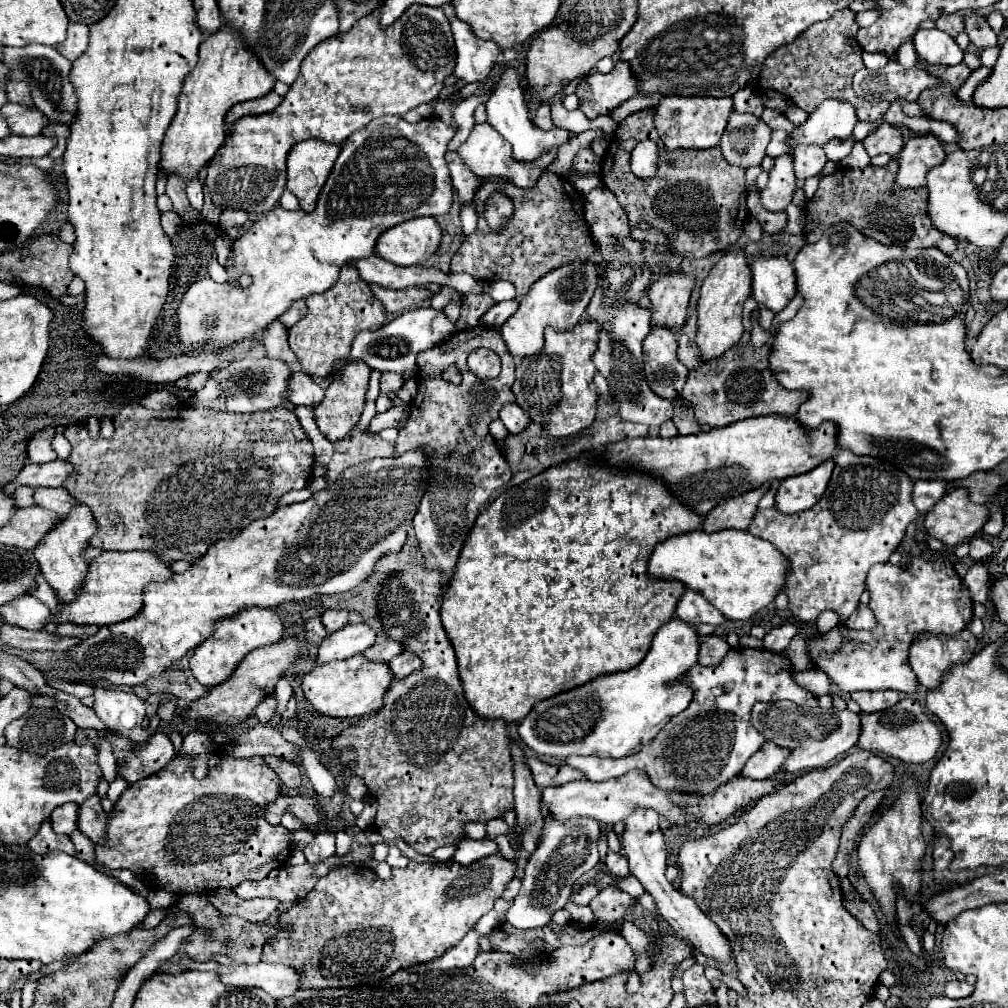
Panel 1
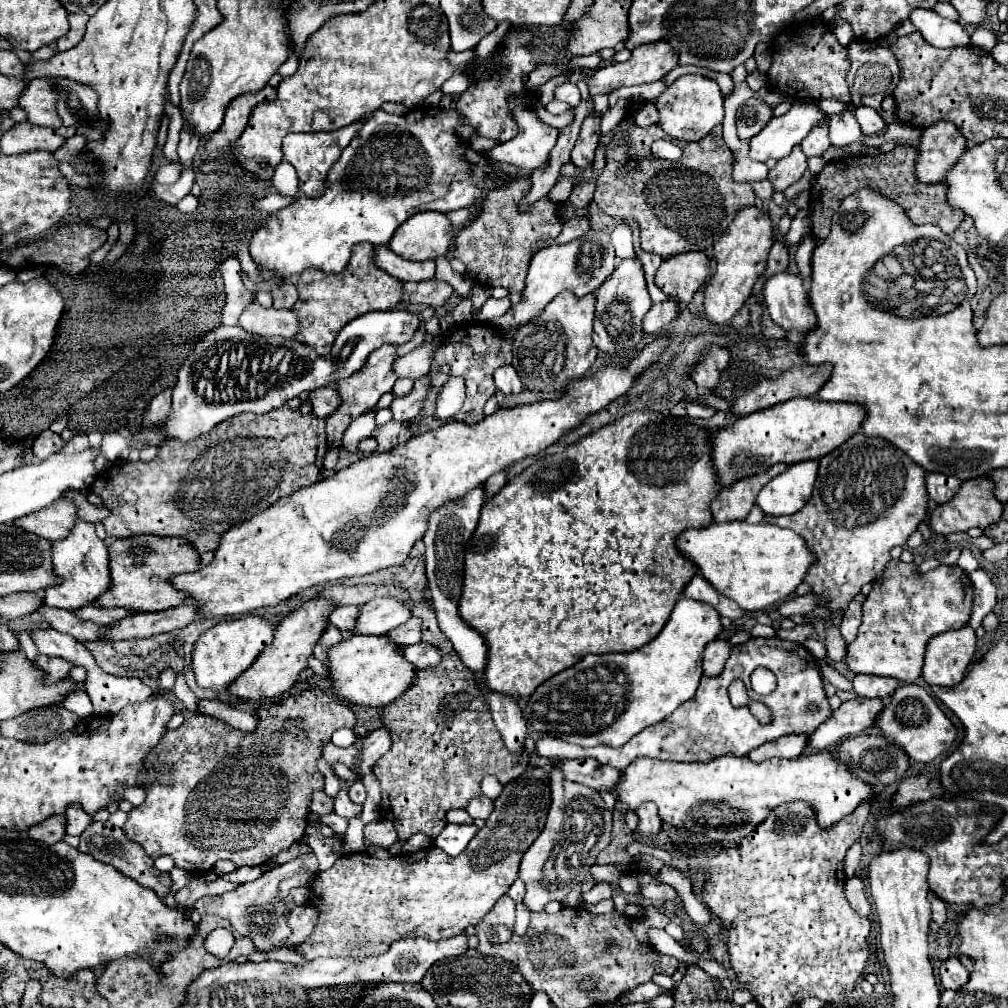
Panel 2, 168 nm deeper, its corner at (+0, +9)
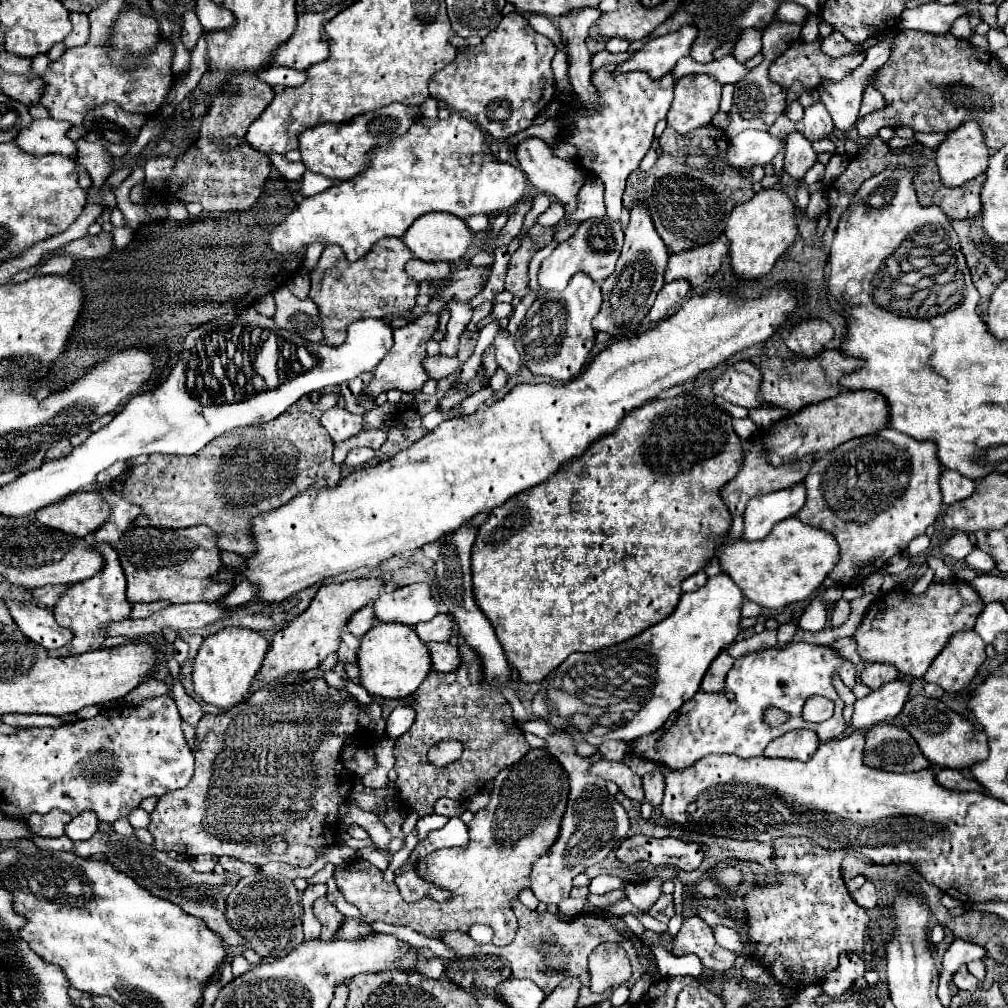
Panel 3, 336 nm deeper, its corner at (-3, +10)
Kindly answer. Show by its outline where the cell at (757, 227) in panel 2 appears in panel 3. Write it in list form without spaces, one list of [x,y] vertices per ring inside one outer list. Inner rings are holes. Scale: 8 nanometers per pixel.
[[[763,188],[749,202],[737,206],[727,220],[725,234],[731,242],[731,264],[737,276],[759,278],[767,274],[779,256],[795,242],[797,218],[795,204],[781,188]]]

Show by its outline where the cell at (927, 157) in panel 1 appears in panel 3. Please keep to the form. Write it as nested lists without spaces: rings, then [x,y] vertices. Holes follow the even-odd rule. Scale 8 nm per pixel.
[[[969,120],[949,132],[945,142],[937,148],[935,160],[945,186],[963,186],[983,174],[989,160],[989,148],[981,126]]]

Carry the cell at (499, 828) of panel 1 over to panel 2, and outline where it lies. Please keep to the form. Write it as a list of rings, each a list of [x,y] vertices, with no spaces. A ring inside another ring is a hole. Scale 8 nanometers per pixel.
[[[476,797],[466,809],[474,819],[486,819],[492,813],[492,801],[488,797]]]

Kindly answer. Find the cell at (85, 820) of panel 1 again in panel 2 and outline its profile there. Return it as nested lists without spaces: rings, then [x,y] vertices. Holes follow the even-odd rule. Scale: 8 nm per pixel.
[[[94,821],[94,823],[80,835],[80,847],[78,847],[78,849],[80,849],[82,853],[90,853],[94,859],[98,859],[98,861],[102,861],[102,863],[114,865],[120,873],[132,877],[138,885],[156,891],[156,895],[158,895],[162,901],[166,899],[166,895],[168,895],[170,889],[172,889],[172,879],[170,879],[170,875],[168,875],[168,873],[160,873],[160,871],[154,867],[154,861],[146,855],[146,851],[144,851],[138,843],[128,841],[128,837],[124,835],[122,829],[116,829],[116,827],[106,829],[106,823]]]

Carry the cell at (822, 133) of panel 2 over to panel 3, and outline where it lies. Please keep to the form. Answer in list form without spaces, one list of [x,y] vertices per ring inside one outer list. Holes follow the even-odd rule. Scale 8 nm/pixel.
[[[815,102],[813,106],[809,106],[805,110],[805,118],[797,122],[797,132],[803,132],[805,138],[809,138],[811,142],[829,138],[833,130],[835,130],[833,120],[823,102]]]

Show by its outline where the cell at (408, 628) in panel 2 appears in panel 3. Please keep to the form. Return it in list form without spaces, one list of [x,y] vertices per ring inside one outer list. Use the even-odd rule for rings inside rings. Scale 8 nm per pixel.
[[[439,612],[433,620],[429,622],[419,622],[415,626],[417,636],[423,642],[449,642],[451,634],[453,634],[453,620],[449,612]]]

